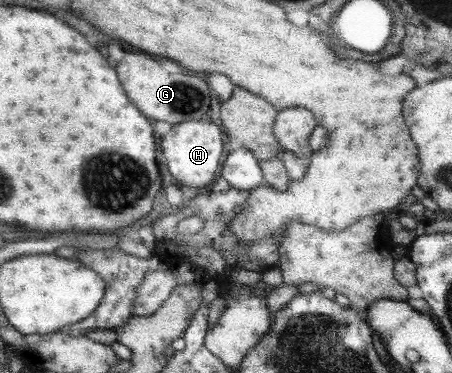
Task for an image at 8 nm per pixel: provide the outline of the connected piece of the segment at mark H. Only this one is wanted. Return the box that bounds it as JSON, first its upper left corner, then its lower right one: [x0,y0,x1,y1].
[161,120,223,188]

